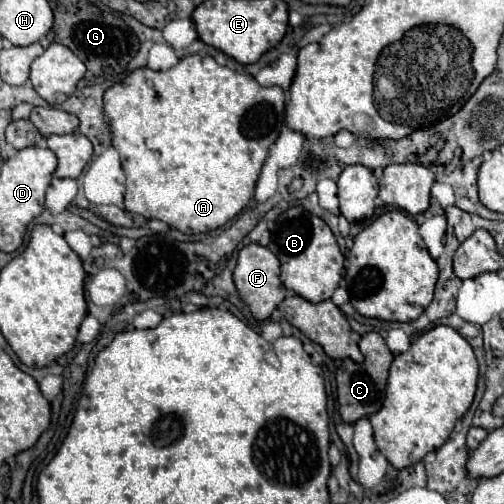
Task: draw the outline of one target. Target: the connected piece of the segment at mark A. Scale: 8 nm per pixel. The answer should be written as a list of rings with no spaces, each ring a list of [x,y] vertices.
[[[199,54],[181,58],[179,64],[169,70],[155,72],[147,66],[137,68],[129,76],[125,76],[123,82],[107,88],[103,100],[105,100],[105,118],[111,128],[111,142],[113,142],[113,148],[121,156],[121,166],[125,172],[125,210],[131,214],[141,214],[145,218],[157,218],[157,220],[181,230],[183,234],[201,234],[201,232],[221,228],[249,204],[249,200],[253,198],[253,192],[255,192],[255,182],[257,182],[263,162],[267,158],[267,150],[275,142],[275,138],[279,136],[279,130],[283,126],[283,110],[285,110],[285,92],[279,86],[263,88],[257,84],[257,80],[253,76],[239,74],[235,70],[229,70],[227,66],[219,66],[211,56],[201,58]]]

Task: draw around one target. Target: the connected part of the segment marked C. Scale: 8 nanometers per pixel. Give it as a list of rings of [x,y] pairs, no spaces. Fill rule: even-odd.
[[[367,332],[365,336],[361,336],[359,348],[365,356],[365,362],[357,364],[353,360],[345,360],[343,366],[337,370],[339,414],[349,424],[357,422],[359,418],[367,418],[369,414],[373,414],[381,408],[381,400],[385,396],[385,384],[387,384],[387,376],[389,376],[389,366],[391,366],[391,360],[393,360],[391,350],[387,348],[383,336],[379,336],[377,332]]]

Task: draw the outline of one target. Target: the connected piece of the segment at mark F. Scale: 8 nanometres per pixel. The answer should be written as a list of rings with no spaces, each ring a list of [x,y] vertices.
[[[249,244],[239,250],[237,266],[233,270],[233,280],[241,300],[249,306],[251,314],[257,320],[269,318],[271,312],[277,308],[277,304],[287,296],[287,288],[279,280],[279,260],[269,248],[263,248],[261,244]]]

